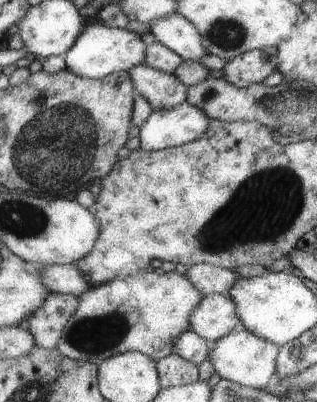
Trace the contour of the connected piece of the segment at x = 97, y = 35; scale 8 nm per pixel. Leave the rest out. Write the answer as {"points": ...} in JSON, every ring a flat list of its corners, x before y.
{"points":[[90,21,74,48,66,54,68,69,78,76,91,79,103,79,114,72,128,71,146,60,144,40,136,32,129,32,121,27,111,27,106,22]]}

